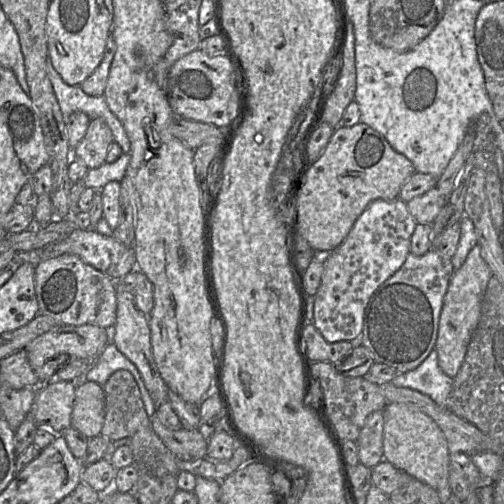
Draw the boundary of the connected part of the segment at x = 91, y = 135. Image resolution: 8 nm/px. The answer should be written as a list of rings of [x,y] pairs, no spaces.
[[[101,118],[90,121],[85,137],[73,149],[74,156],[82,160],[89,169],[100,167],[106,162],[110,146],[114,143],[111,129]]]

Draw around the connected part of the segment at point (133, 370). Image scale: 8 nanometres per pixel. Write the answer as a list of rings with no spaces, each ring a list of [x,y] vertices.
[[[114,343],[107,344],[95,365],[85,374],[85,379],[84,377],[76,377],[71,380],[71,382],[76,388],[85,381],[97,382],[103,386],[117,370],[127,370],[133,375],[139,386],[147,415],[151,419],[156,413],[157,407],[146,388],[144,380],[135,364],[132,363]]]

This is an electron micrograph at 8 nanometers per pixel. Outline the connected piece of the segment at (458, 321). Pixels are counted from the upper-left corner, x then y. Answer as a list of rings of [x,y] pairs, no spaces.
[[[477,244],[450,279],[440,313],[435,350],[441,370],[451,378],[454,378],[460,370],[468,345],[478,326],[483,298],[491,276],[490,267],[482,258],[481,247]]]

